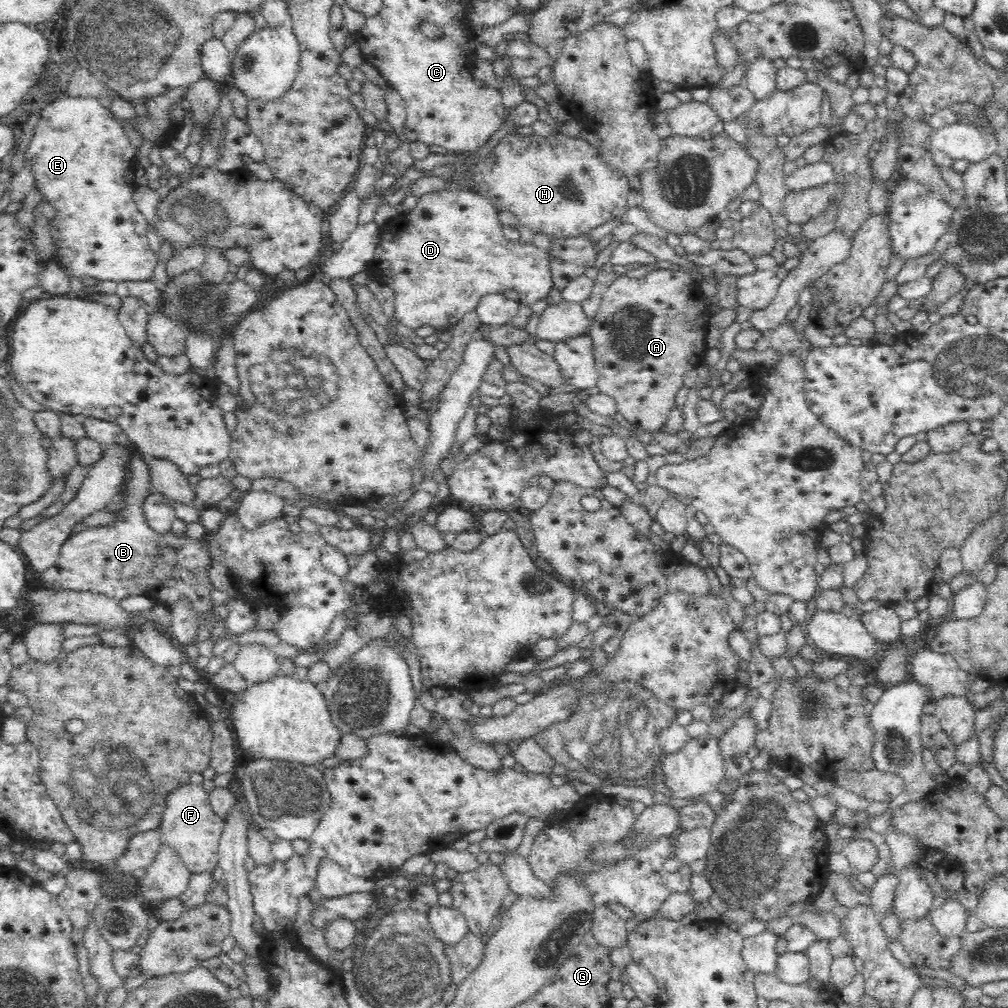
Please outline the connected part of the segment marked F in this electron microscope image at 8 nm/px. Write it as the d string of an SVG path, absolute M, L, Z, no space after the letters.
M189 782L175 788L168 796L164 816L160 824L162 842L166 842L178 851L190 872L210 874L218 866L217 844L225 827L225 819L214 812L209 793L202 784Z

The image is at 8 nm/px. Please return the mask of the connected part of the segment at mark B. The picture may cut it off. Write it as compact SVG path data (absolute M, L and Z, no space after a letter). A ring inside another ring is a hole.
M139 454L132 460L130 467L132 472L126 484L128 504L120 511L122 517L112 525L99 525L77 534L72 533L59 548L54 564L41 572L41 578L46 583L46 588L90 591L116 601L144 595L156 600L156 604L172 607L183 595L191 601L199 619L204 610L211 610L213 606L210 591L214 587L210 585L206 571L210 564L210 550L204 539L185 542L183 536L177 538L172 532L162 536L154 534L141 511L141 504L148 496L146 462ZM166 548L168 556L160 557ZM176 552L179 552L179 556L174 558Z

